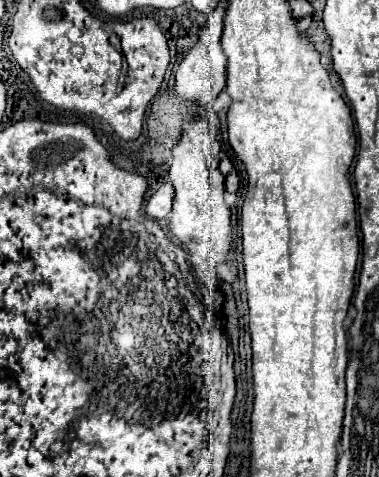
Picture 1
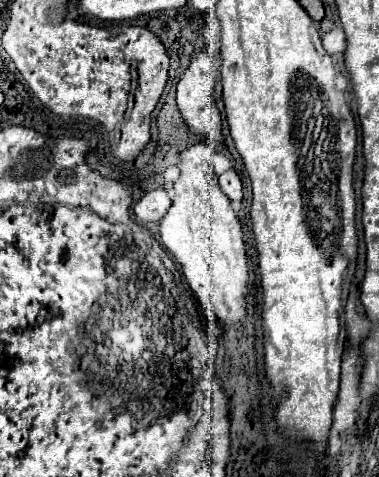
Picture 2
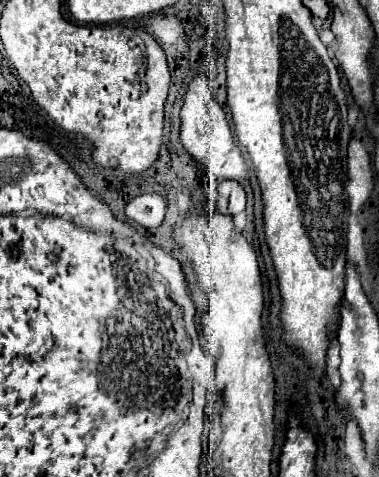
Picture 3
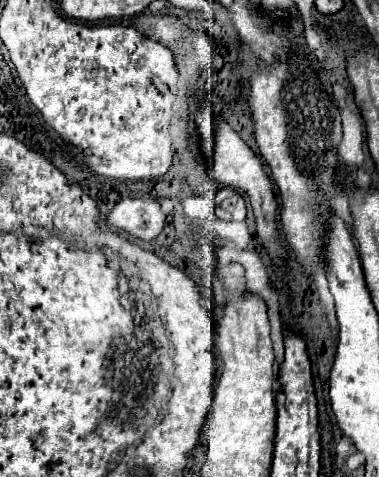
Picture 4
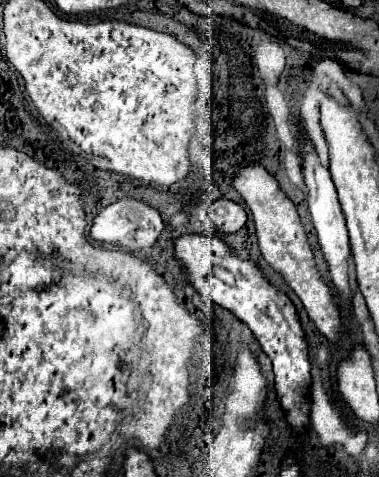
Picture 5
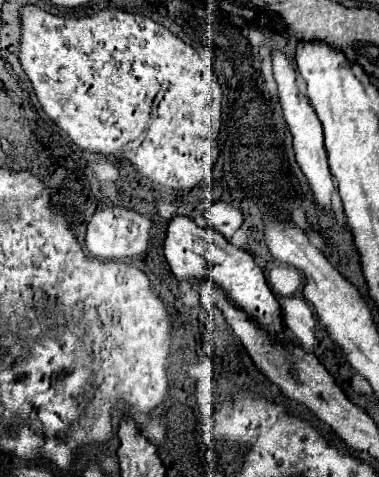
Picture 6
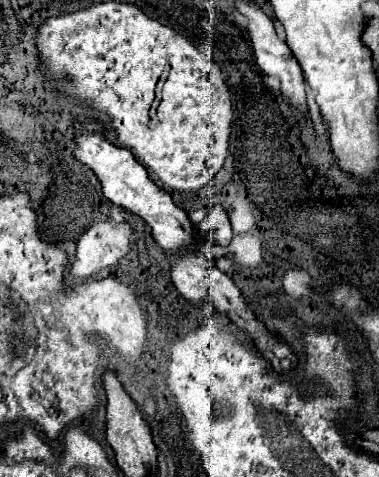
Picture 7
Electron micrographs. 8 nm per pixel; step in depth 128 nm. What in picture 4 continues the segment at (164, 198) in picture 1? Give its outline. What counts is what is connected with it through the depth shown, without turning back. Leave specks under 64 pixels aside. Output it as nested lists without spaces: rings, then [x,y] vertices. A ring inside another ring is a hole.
[[[126,198],[108,214],[108,224],[112,228],[122,228],[140,240],[156,238],[162,232],[164,220],[166,216],[160,210],[160,204],[142,198]]]

